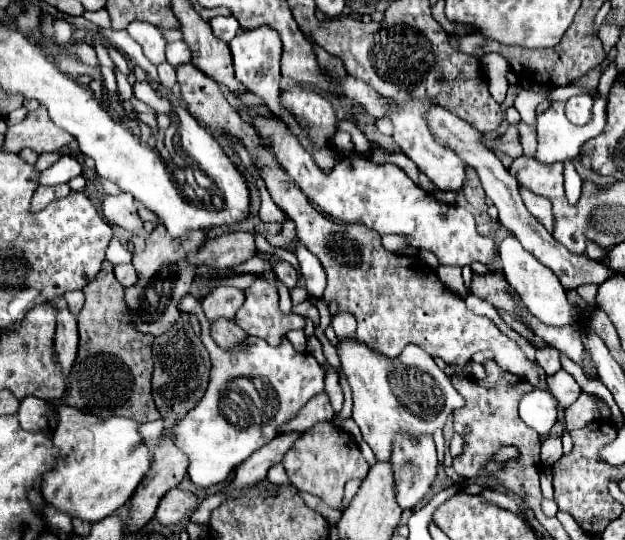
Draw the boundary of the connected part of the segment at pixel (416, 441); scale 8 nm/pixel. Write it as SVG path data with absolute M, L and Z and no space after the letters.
M400 434L394 440L394 450L392 450L392 470L394 470L394 480L396 480L396 498L402 510L412 510L416 506L422 506L426 498L432 492L434 480L436 480L436 470L438 470L438 458L436 458L436 446L432 436L422 436L422 438L408 438L406 434Z

